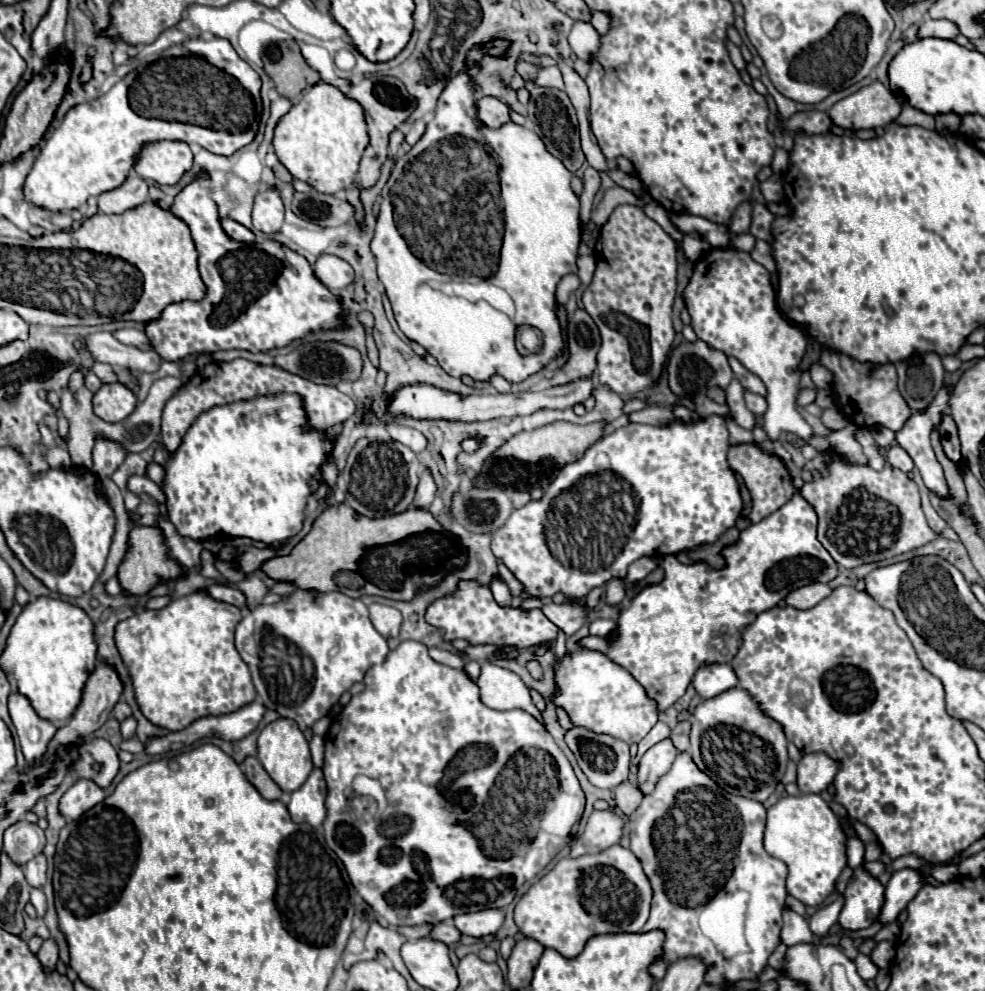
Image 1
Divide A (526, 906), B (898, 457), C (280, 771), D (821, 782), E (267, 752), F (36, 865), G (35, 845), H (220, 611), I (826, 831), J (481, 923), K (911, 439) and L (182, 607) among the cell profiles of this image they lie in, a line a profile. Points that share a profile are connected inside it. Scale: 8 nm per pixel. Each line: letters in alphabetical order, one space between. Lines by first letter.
A
B
C E
D
F
G
H L
I
J
K

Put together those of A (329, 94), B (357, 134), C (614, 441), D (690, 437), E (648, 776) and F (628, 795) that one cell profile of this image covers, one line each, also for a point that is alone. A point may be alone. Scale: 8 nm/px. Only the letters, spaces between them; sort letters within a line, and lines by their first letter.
A B
C D
E
F

